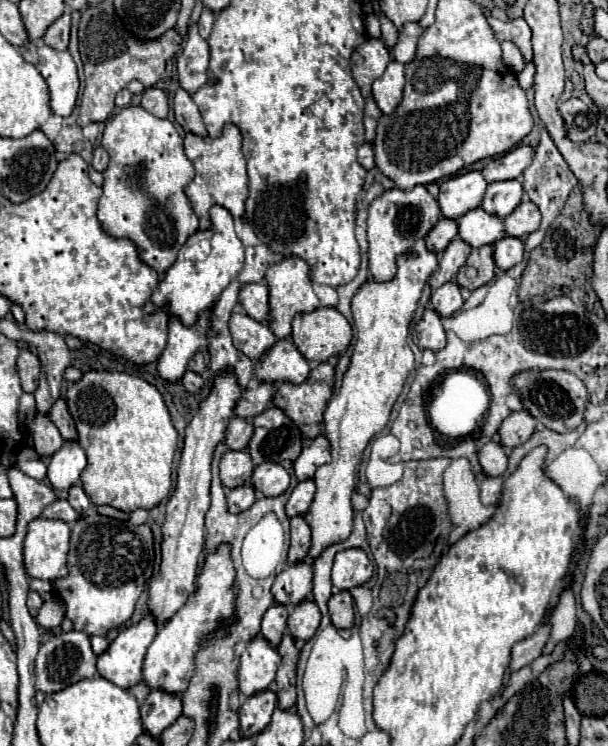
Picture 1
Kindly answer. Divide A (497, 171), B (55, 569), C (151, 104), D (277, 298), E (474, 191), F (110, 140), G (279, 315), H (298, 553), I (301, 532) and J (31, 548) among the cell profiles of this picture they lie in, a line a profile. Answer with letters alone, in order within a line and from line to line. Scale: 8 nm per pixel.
A
B J
C
D G
E
F
H I

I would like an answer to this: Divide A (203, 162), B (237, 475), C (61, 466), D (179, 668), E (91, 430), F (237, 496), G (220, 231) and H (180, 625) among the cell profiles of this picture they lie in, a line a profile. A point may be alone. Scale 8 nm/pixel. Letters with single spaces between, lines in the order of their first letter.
A
B
C
D H
E
F
G

